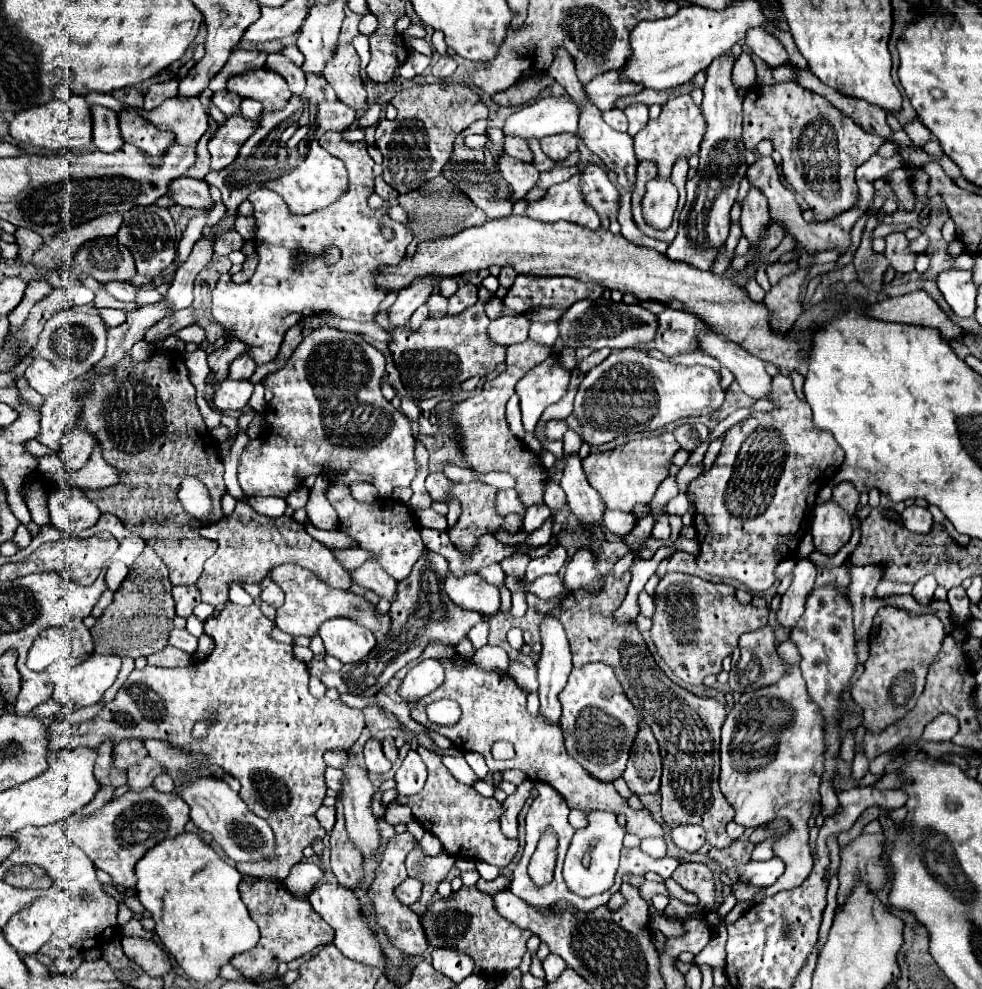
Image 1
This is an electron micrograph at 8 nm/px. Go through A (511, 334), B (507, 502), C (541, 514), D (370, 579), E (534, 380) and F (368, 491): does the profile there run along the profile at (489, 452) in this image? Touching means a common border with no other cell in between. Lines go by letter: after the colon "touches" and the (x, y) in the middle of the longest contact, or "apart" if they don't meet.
A: touches (516, 343)
B: touches (520, 497)
C: touches (534, 504)
D: apart
E: touches (531, 369)
F: apart

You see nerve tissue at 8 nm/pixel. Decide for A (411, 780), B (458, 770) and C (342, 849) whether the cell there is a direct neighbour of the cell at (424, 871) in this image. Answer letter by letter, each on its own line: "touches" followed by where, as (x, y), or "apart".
A: apart
B: apart
C: apart

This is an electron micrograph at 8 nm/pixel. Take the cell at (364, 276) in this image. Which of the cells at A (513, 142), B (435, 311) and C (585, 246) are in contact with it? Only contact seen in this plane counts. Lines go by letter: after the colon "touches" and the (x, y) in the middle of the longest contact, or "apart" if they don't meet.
A: apart
B: apart
C: touches (376, 272)

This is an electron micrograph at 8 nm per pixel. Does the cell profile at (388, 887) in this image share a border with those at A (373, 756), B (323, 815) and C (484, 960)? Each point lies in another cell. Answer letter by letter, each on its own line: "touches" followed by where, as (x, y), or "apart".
A: apart
B: apart
C: touches (423, 930)

